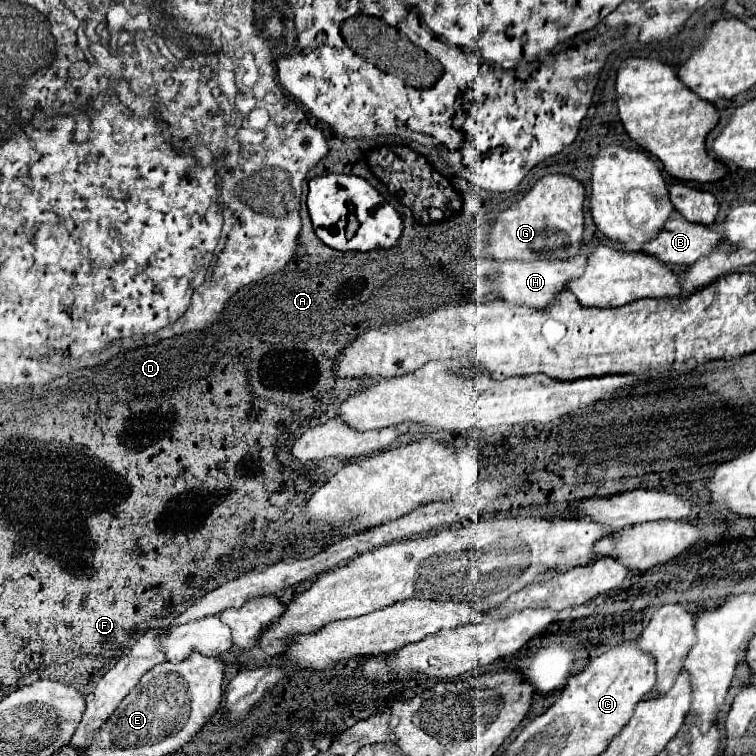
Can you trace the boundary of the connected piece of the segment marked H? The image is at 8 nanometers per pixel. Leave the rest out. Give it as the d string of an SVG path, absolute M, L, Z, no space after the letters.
M585 252L567 258L567 260L533 260L533 262L521 262L521 260L485 260L477 262L477 266L471 270L469 280L481 296L493 296L511 304L525 304L525 306L547 306L547 302L555 302L555 294L565 288L567 278L575 278L583 274L583 262L587 262Z

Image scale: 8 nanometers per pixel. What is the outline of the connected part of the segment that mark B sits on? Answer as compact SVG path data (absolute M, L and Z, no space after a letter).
M673 216L661 232L641 246L641 250L665 264L691 264L707 254L707 250L713 250L715 242L719 242L719 234L709 226Z

